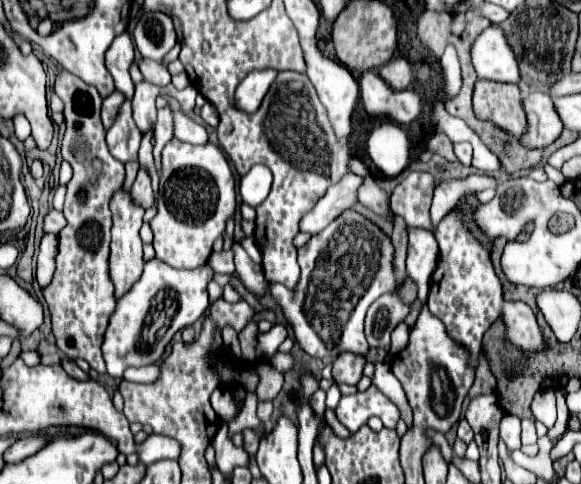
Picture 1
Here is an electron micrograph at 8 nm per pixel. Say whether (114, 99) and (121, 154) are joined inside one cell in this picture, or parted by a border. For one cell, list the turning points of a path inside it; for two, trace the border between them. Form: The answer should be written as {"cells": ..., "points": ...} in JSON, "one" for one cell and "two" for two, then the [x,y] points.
{"cells":"two","points":[[107,130],[110,129],[110,127],[112,127],[112,125],[114,124],[116,115],[118,114],[118,109],[121,107],[121,104],[127,98]]}

